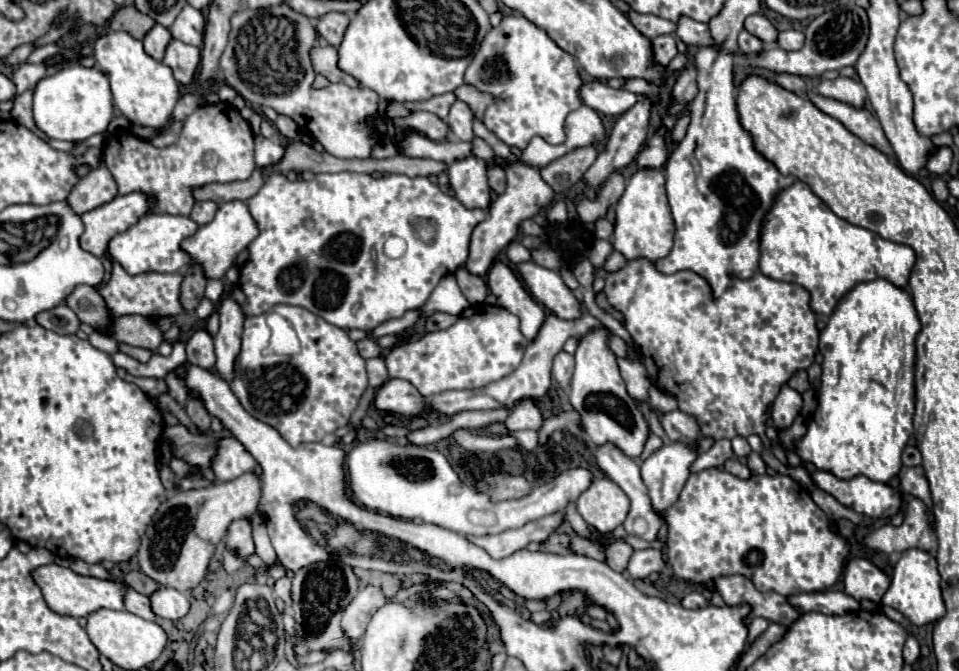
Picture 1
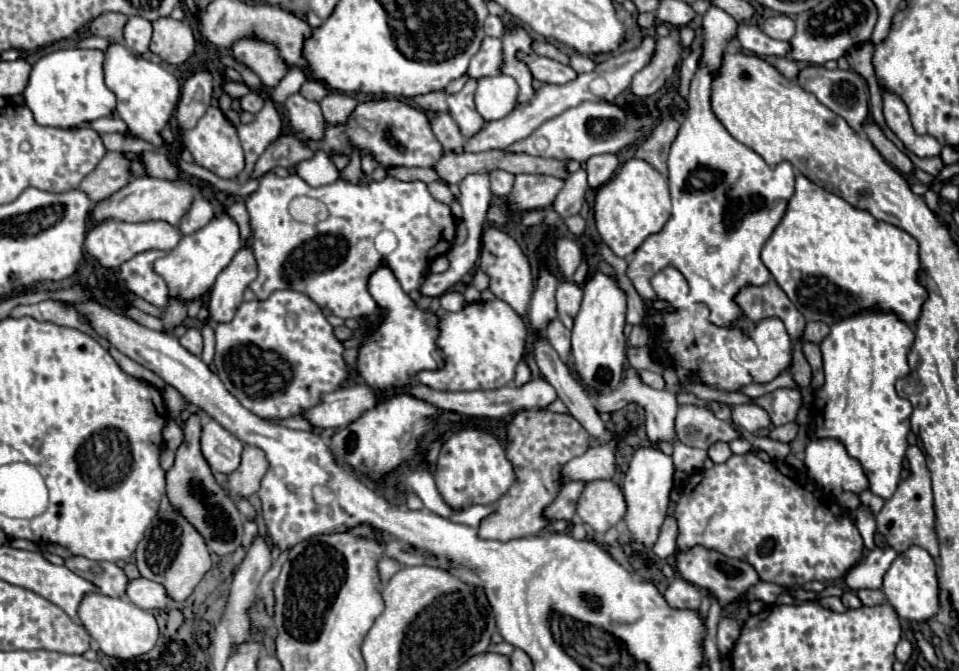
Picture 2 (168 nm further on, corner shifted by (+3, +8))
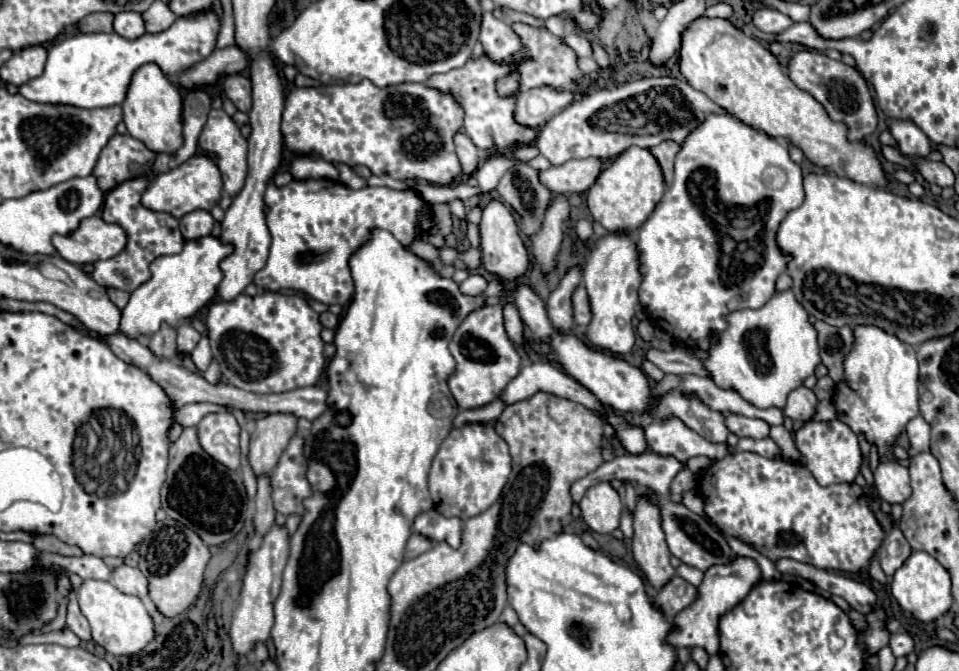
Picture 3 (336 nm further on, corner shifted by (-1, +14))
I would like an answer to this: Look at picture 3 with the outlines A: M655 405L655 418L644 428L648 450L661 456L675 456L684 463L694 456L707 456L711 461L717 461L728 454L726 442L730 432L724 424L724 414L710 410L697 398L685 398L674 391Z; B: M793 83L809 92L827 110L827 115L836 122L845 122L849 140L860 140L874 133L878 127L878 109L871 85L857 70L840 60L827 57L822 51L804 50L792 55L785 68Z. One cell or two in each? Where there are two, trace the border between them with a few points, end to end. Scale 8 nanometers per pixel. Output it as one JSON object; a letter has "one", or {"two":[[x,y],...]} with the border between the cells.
{"A":{"two":[[655,418],[676,415],[704,439],[725,444]]},"B":"one"}

